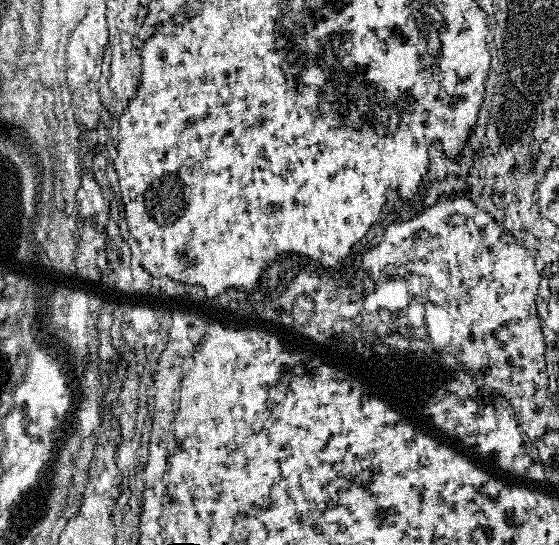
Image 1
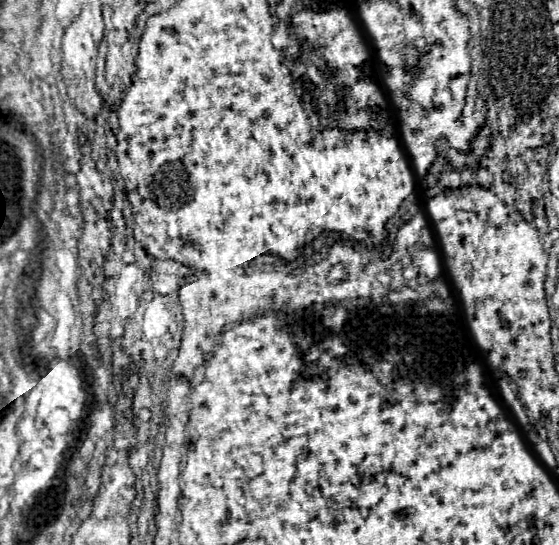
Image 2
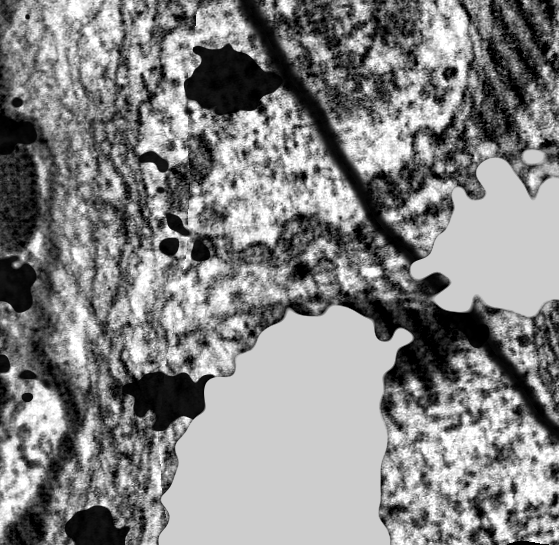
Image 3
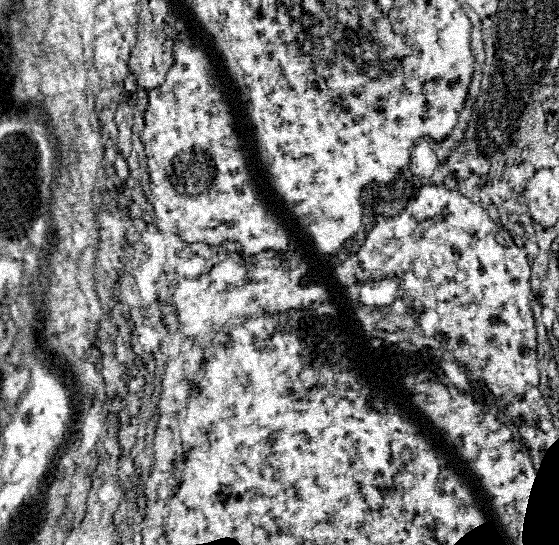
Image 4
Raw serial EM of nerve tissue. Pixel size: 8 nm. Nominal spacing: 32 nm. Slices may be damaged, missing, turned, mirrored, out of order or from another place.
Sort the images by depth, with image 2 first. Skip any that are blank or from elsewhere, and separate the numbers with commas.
2, 1, 3, 4

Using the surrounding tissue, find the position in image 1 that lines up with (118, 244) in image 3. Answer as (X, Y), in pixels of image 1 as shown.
(97, 263)

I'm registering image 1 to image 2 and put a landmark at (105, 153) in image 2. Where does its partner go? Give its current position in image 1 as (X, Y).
(106, 164)

